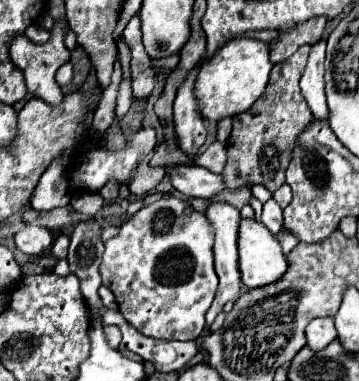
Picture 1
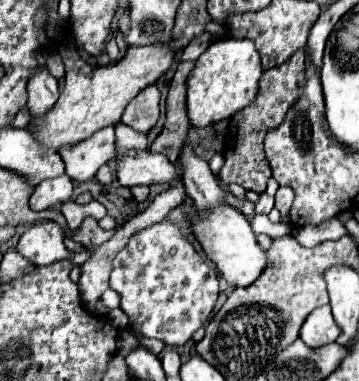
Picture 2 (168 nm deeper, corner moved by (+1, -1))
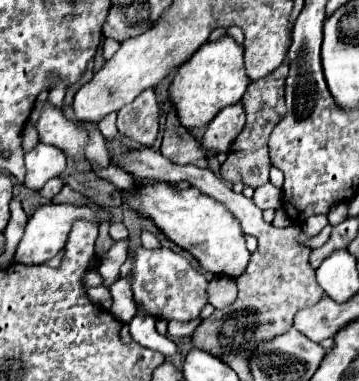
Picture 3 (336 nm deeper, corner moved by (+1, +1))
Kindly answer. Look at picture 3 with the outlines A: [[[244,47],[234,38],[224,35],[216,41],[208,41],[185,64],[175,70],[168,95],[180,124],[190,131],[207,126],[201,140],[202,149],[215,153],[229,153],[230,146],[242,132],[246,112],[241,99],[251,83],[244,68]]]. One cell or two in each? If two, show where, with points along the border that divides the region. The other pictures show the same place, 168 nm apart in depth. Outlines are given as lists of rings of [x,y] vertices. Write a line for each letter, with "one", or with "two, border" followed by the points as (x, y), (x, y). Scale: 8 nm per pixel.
A: two, border (240, 102), (237, 101), (226, 105), (207, 125)

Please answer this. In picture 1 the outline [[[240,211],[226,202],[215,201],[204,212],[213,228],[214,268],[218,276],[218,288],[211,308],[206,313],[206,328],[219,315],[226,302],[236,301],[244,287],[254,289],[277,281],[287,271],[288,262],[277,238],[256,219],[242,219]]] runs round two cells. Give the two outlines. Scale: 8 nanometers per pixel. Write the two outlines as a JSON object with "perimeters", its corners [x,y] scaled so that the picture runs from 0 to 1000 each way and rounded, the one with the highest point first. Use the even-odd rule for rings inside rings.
{"perimeters":[[[[599,528],[588,533],[568,556],[577,580],[582,580],[588,598],[593,598],[593,667],[596,667],[596,703],[607,724],[607,756],[588,808],[574,822],[574,861],[582,861],[610,827],[630,793],[657,790],[677,764],[666,701],[663,701],[663,654],[660,654],[660,606],[666,604],[666,580],[671,580],[669,554],[649,538],[630,530]]],[[[671,575],[660,606],[663,701],[674,751],[708,759],[772,738],[799,711],[802,688],[772,625],[713,575]]]]}

